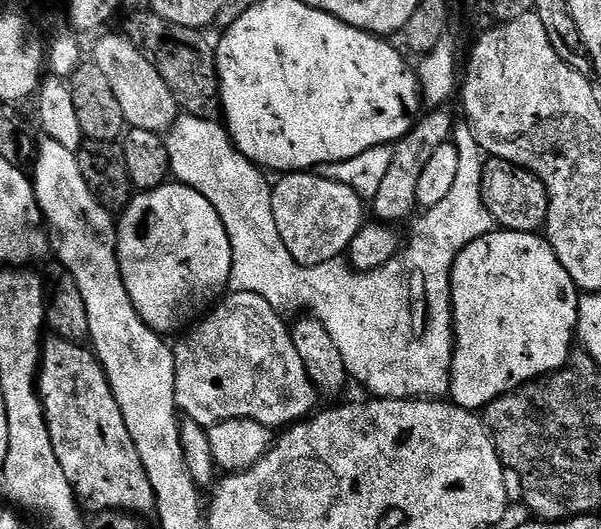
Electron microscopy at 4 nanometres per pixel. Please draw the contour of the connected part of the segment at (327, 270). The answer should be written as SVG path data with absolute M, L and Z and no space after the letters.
M186 113L180 114L169 131L166 132L167 148L169 149L169 165L171 166L171 174L178 182L183 183L186 187L197 189L197 193L201 193L201 197L205 197L205 201L209 201L209 205L213 205L213 209L217 209L217 213L221 217L221 221L225 225L225 233L229 233L229 245L233 253L233 265L231 266L231 282L229 284L231 291L244 291L245 293L257 293L257 297L265 297L265 301L269 301L269 305L273 305L273 309L280 313L288 313L287 311L299 311L304 307L304 312L310 313L317 321L321 321L321 325L325 325L325 330L329 332L329 337L333 337L337 349L341 352L341 361L345 361L345 369L348 376L352 380L355 379L376 399L433 399L442 400L444 396L451 390L451 353L453 350L453 324L451 321L451 270L455 264L455 258L461 253L461 249L465 249L465 245L469 245L473 240L487 235L494 228L491 215L485 209L483 203L483 195L481 191L481 177L483 176L483 164L485 162L485 153L473 136L472 127L468 125L465 117L456 118L452 122L452 138L451 142L457 149L457 174L453 186L449 189L448 196L440 202L440 204L428 208L423 217L414 225L409 239L405 241L405 246L400 250L399 254L394 255L385 265L381 265L381 269L373 269L372 271L356 271L352 269L342 258L333 261L325 261L321 265L313 265L306 267L301 265L289 253L289 249L285 249L285 245L281 241L281 237L277 233L277 221L273 221L273 205L269 198L272 184L267 183L268 176L264 174L255 164L250 163L242 153L235 147L231 135L222 122L214 119L202 119L201 117L193 117Z

